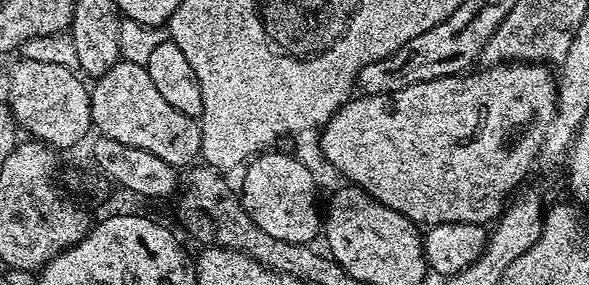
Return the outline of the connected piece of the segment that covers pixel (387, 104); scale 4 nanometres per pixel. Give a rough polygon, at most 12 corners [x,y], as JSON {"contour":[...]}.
{"contour":[[484,65],[349,99],[320,151],[425,228],[499,220],[558,79]]}

